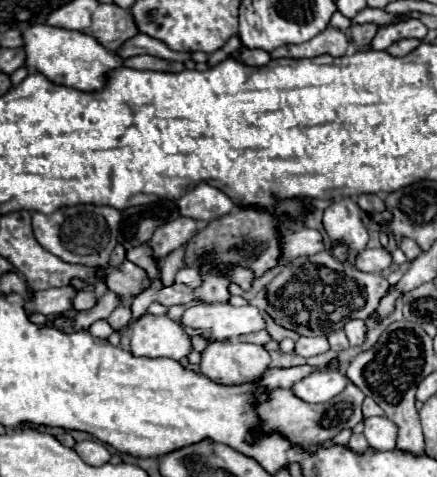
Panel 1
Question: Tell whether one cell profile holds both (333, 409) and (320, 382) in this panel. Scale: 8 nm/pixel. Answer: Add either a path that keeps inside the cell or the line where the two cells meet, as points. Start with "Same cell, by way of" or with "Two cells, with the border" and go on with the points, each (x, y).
Two cells, with the border (292, 389), (296, 396), (299, 396), (306, 402), (324, 403), (334, 398), (334, 396), (338, 396), (349, 383)

